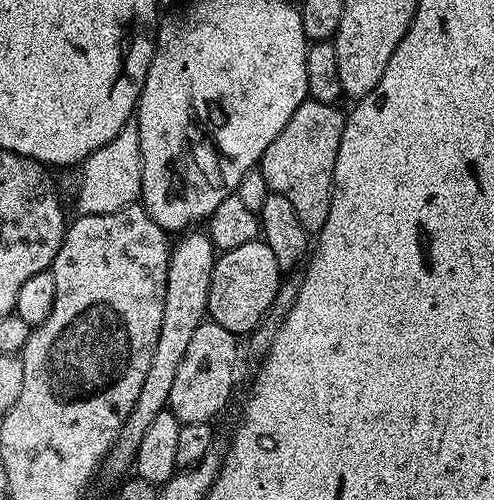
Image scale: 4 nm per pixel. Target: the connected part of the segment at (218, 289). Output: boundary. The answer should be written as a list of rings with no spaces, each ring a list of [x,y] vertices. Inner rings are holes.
[[[259,238],[221,253],[215,259],[212,282],[208,286],[209,319],[235,334],[252,331],[265,318],[266,311],[274,308],[279,283],[280,269],[265,240]]]

